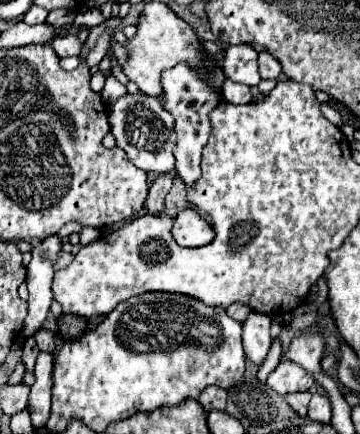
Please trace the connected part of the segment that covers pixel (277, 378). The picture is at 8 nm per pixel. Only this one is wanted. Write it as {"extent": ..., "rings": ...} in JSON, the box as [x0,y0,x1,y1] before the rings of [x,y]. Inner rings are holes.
{"extent":[267,362,313,396],"rings":[[[279,362],[279,366],[267,378],[267,384],[281,396],[291,392],[303,392],[313,386],[313,374],[293,362]]]}

